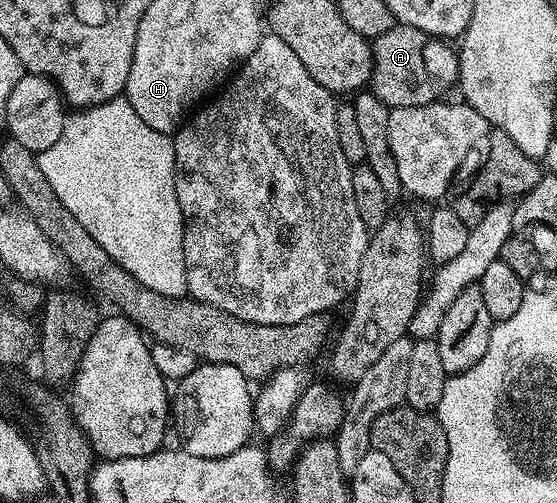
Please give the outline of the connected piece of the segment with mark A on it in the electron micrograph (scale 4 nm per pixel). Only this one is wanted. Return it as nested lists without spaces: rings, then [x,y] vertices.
[[[395,23],[388,34],[380,34],[372,42],[374,49],[374,74],[372,77],[373,91],[380,102],[392,108],[415,108],[435,103],[435,81],[426,69],[428,51],[426,33],[416,30],[416,26]]]

